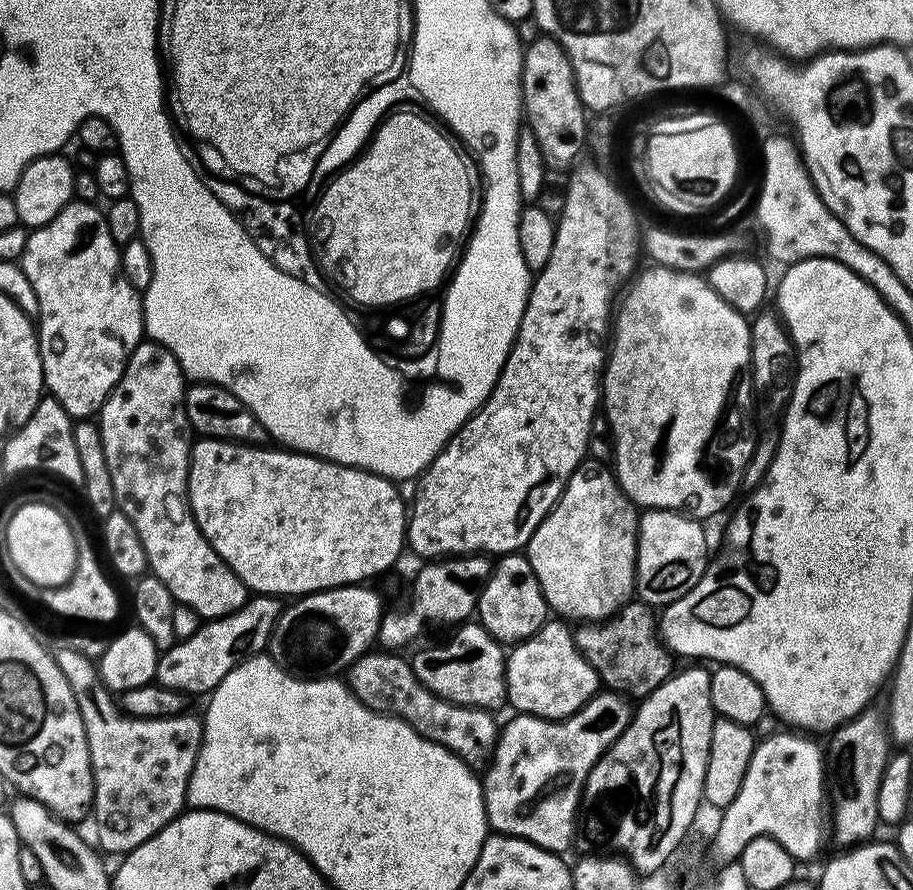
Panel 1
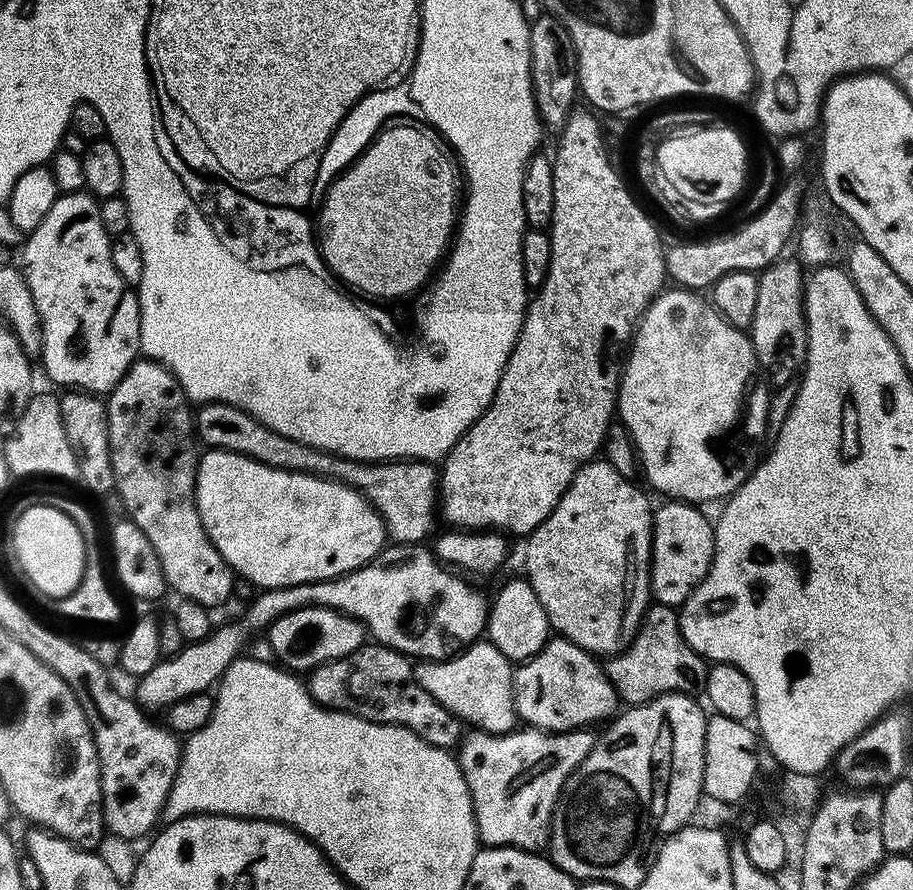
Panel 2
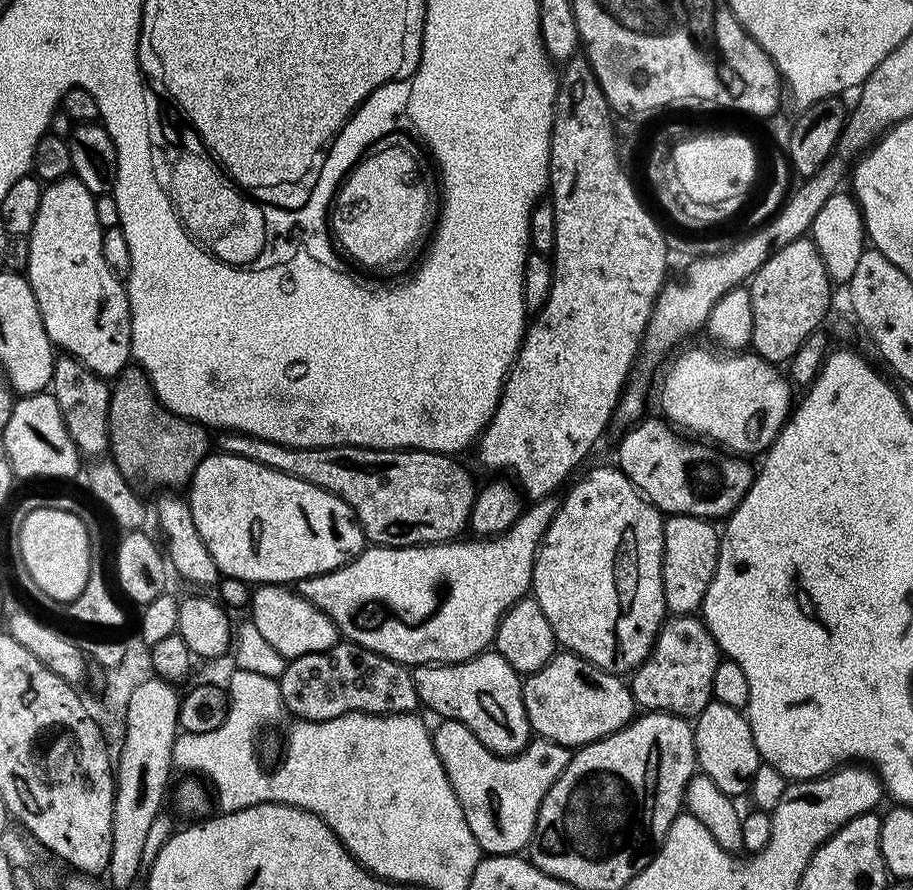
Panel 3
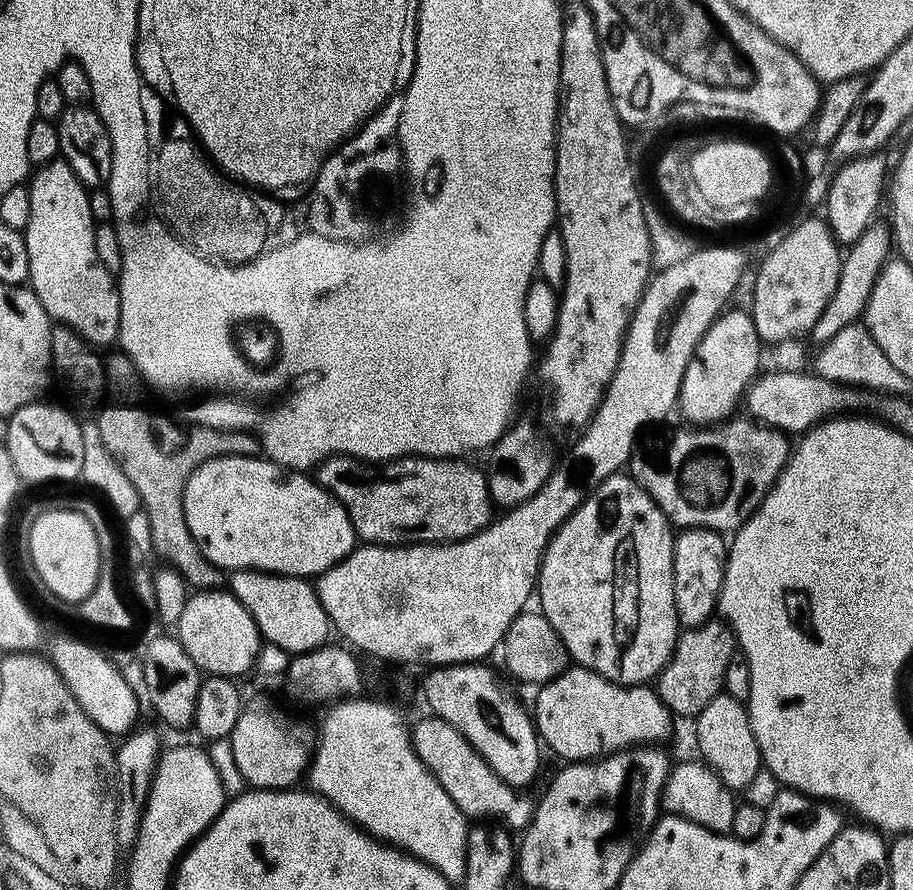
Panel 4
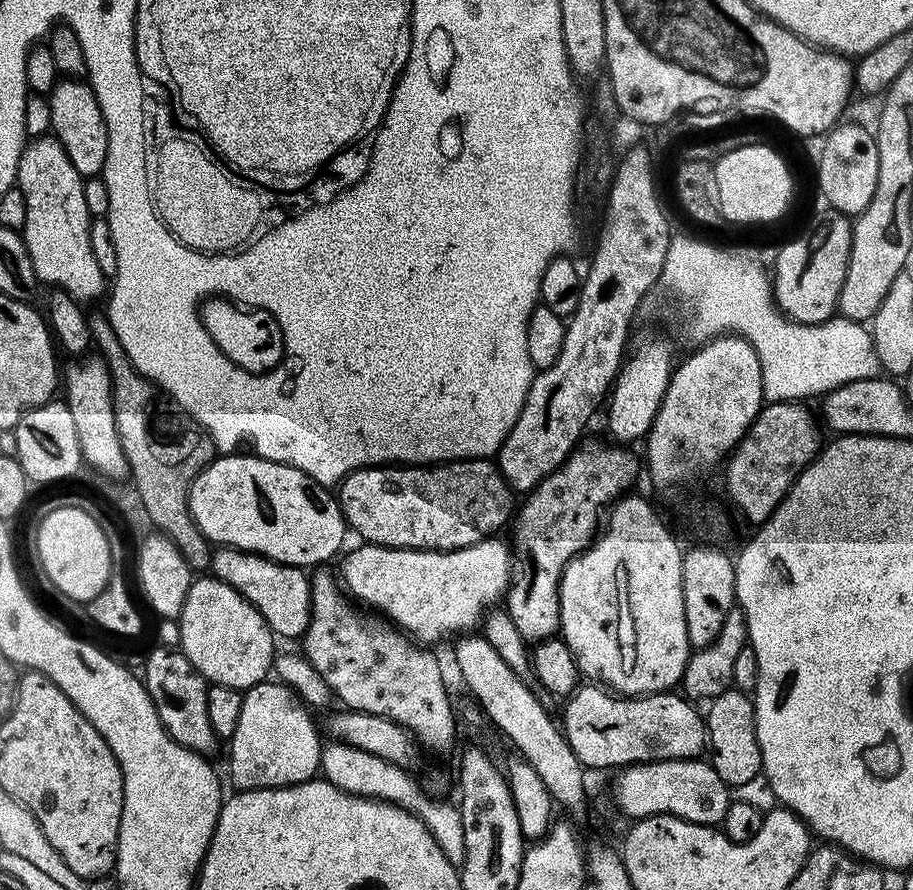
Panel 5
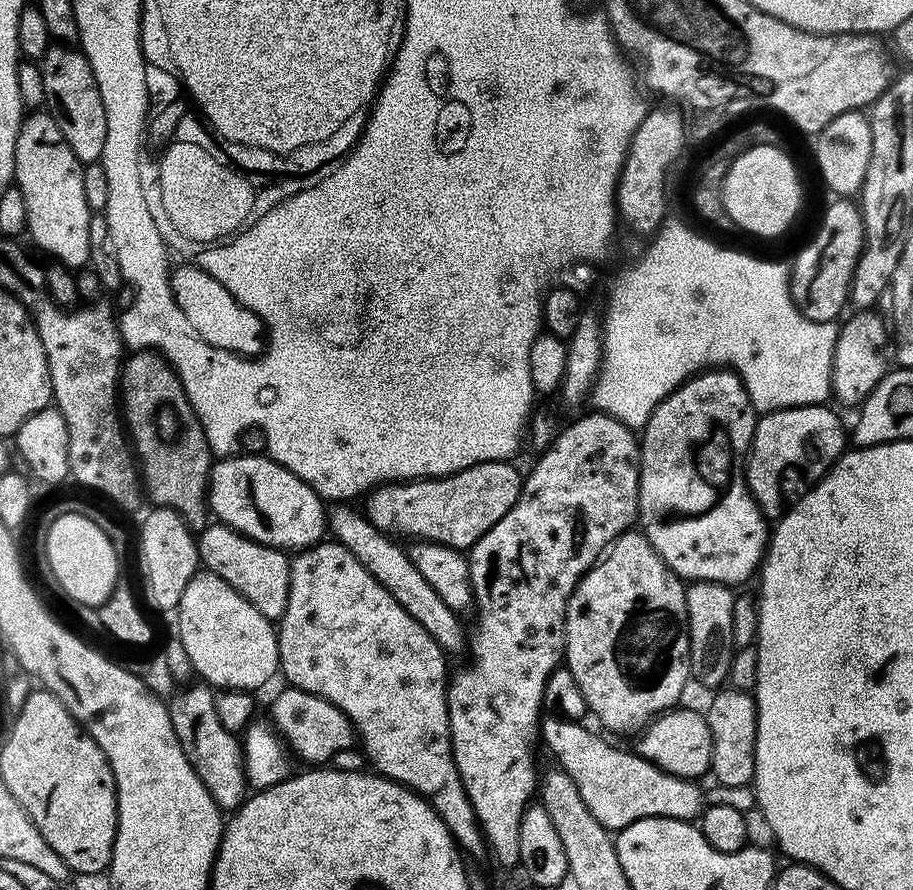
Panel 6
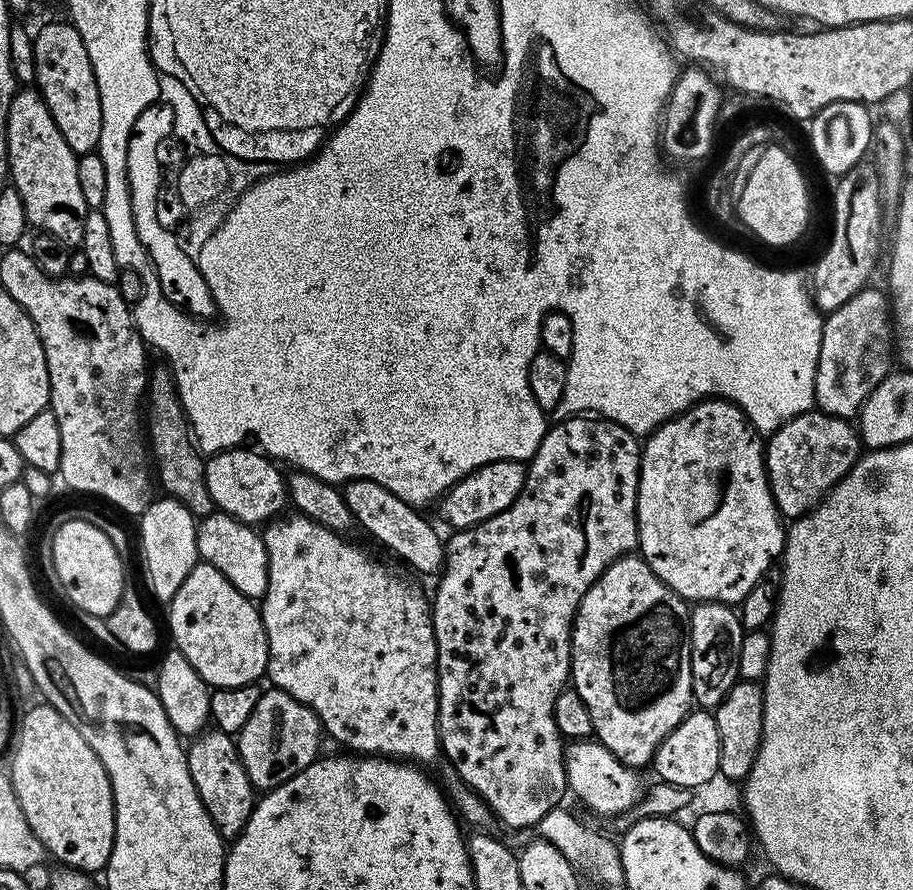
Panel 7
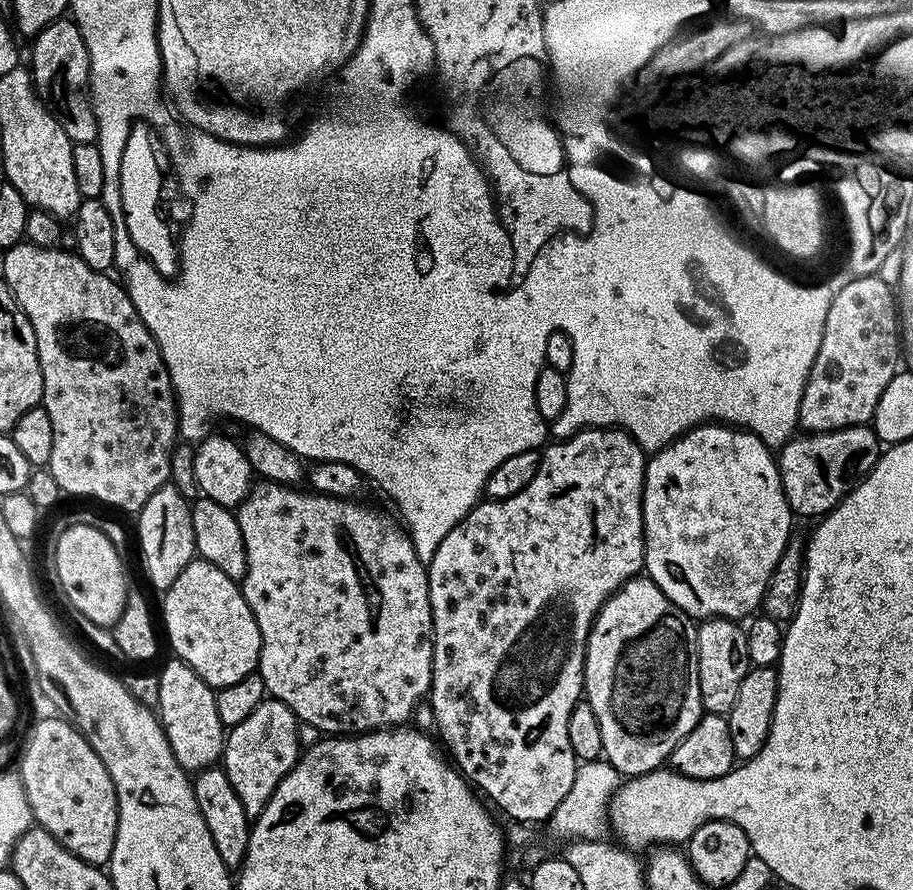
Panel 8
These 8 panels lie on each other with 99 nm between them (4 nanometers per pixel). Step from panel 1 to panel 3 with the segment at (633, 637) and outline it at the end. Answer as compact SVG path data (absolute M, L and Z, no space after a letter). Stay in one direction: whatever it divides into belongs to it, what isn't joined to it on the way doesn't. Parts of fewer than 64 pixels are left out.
M669 615L660 625L660 633L652 647L652 653L640 663L639 668L630 676L632 696L641 709L649 712L668 712L671 716L695 718L706 710L706 706L712 703L712 683L714 682L714 670L718 670L722 659L722 653L710 630L704 625L699 615L673 616Z

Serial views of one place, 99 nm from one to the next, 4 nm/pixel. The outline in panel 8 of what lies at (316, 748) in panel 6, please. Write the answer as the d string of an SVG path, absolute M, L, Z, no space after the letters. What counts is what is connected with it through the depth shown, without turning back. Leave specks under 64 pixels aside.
M265 698L258 706L258 710L250 714L250 718L245 718L242 722L238 722L238 726L227 729L222 767L249 818L262 814L266 802L270 802L282 778L290 774L290 770L300 759L302 755L300 731L302 728L296 715L281 700L271 698Z

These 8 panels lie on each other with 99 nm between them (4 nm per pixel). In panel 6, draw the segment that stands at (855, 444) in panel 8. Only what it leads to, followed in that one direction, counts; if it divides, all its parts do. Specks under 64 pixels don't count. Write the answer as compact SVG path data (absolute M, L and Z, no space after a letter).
M822 403L779 408L763 413L757 419L752 446L746 453L746 483L769 521L775 522L782 515L780 496L787 502L795 502L805 496L849 447L846 424L844 428L839 414L831 412L828 407L827 403Z

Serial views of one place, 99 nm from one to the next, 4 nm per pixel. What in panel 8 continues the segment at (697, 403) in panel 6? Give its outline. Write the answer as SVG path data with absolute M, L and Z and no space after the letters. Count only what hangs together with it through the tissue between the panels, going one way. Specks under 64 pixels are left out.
M723 422L701 424L683 432L644 465L646 576L666 594L673 609L692 611L699 618L737 622L743 616L751 617L761 607L764 592L788 549L792 520L794 513L786 502L777 457L753 432Z

